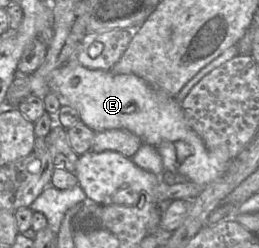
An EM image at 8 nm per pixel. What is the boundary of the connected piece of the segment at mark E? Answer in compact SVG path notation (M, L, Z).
M66 62L49 75L49 92L60 98L61 105L75 108L80 120L95 133L110 129L134 133L143 143L158 150L165 171L183 175L201 187L215 181L227 170L229 163L210 157L203 140L187 124L176 98L153 88L134 74L93 70Z

